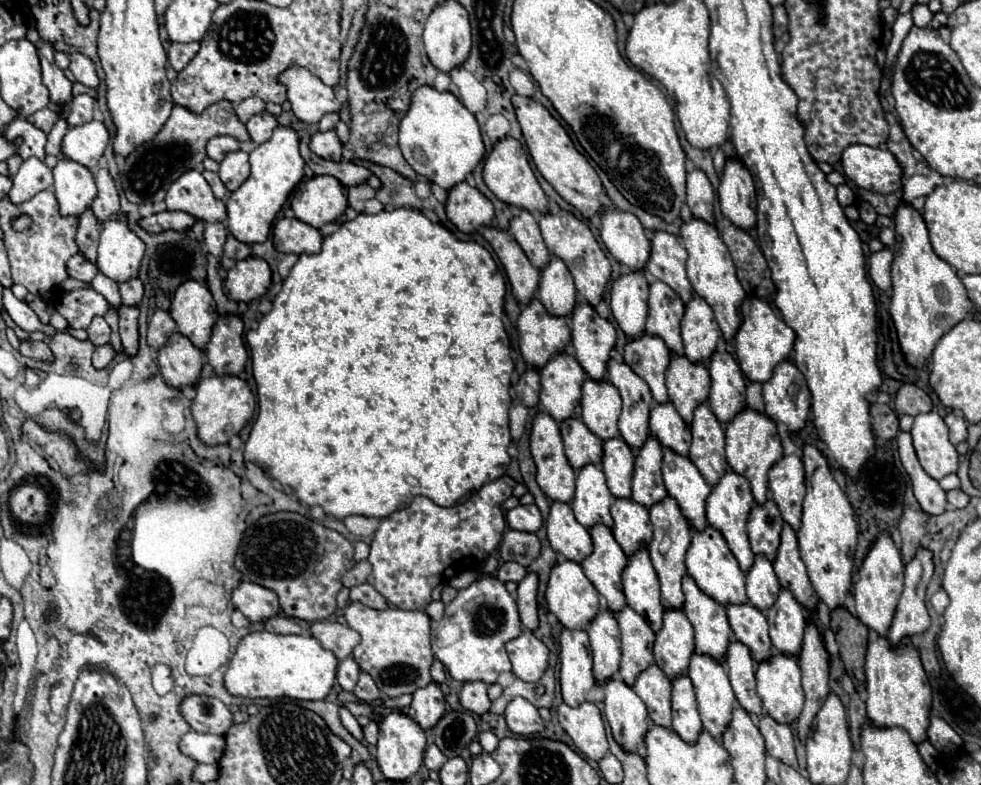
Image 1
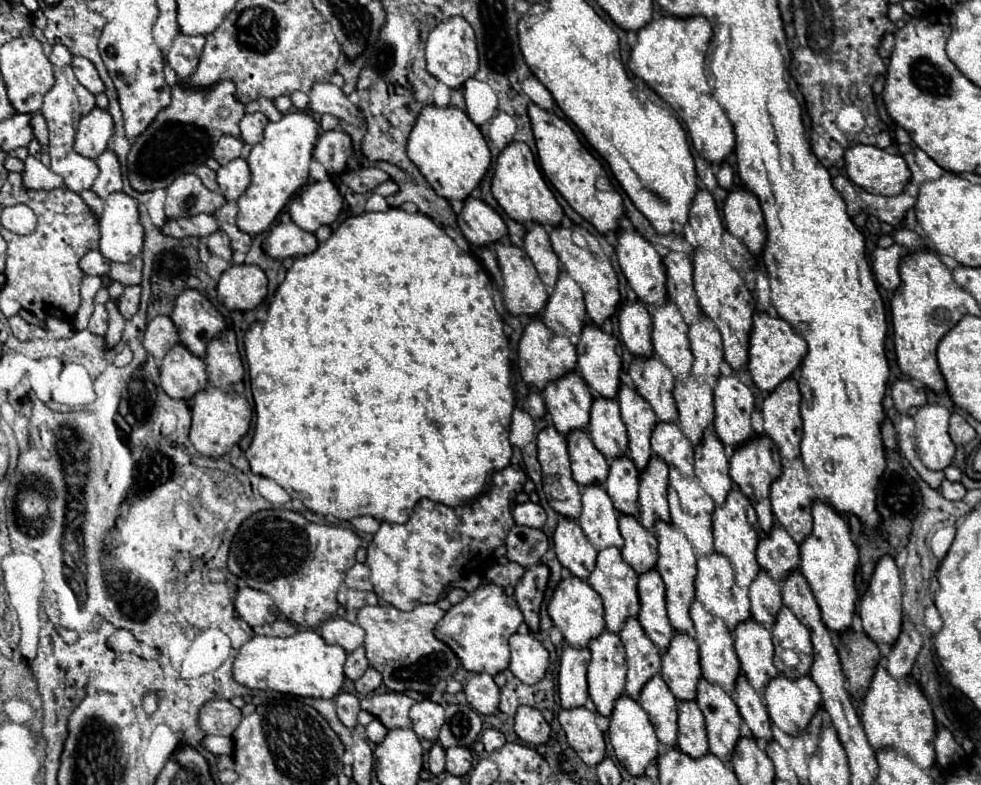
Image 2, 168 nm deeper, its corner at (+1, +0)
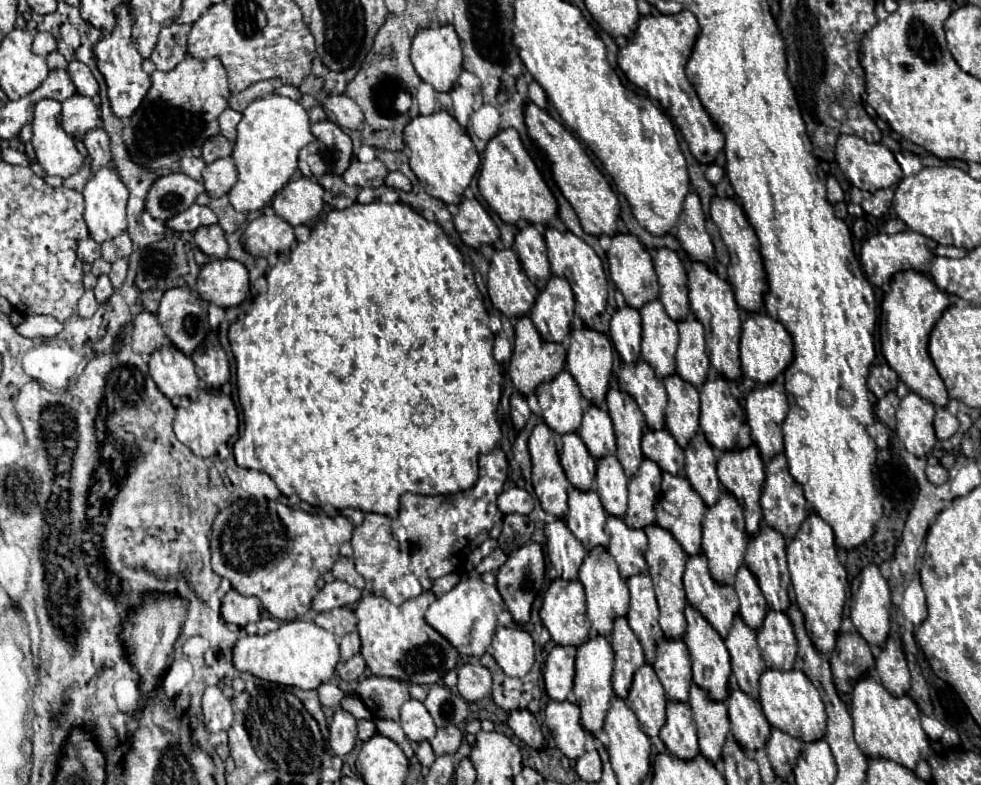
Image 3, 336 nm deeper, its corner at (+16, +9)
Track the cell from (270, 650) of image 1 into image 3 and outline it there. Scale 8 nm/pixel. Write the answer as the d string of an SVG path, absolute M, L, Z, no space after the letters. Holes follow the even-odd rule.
M296 619L282 623L276 631L266 635L244 635L232 649L232 661L238 671L246 671L258 679L298 687L318 689L318 685L332 679L340 661L336 635L318 627L310 619Z

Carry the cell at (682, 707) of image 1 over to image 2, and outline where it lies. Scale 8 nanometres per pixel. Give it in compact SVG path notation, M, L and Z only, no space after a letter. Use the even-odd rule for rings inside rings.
M687 700L687 702L679 702L679 736L677 736L677 744L679 748L693 756L699 758L709 750L707 744L707 734L705 734L705 718L697 706L695 700Z

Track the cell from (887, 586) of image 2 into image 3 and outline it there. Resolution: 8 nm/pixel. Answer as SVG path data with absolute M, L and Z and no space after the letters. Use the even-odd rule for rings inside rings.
M875 564L858 575L858 588L852 594L850 619L868 645L882 647L890 631L890 587Z

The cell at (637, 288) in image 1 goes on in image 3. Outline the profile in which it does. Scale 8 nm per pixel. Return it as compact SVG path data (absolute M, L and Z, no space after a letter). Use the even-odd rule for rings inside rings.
M626 305L622 309L616 309L610 321L610 335L616 351L626 363L636 363L640 359L642 327L640 327L640 313L634 307Z

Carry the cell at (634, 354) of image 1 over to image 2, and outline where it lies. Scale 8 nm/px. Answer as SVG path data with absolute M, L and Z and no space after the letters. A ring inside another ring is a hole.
M655 354L647 358L635 358L635 362L629 366L629 376L637 388L637 392L653 406L659 420L675 422L677 420L677 408L673 402L673 386L675 376Z

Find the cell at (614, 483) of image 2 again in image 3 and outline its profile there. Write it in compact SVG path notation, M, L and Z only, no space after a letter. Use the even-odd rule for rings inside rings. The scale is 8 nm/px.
M616 457L598 459L596 471L596 493L608 515L624 517L628 509L628 477Z

